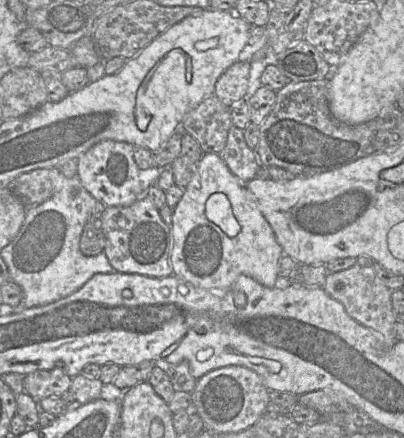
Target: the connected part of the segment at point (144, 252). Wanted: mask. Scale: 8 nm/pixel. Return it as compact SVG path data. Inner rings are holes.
M144 194L127 207L105 207L102 213L105 235L104 253L115 271L155 278L173 274L170 264L172 234L159 209Z

